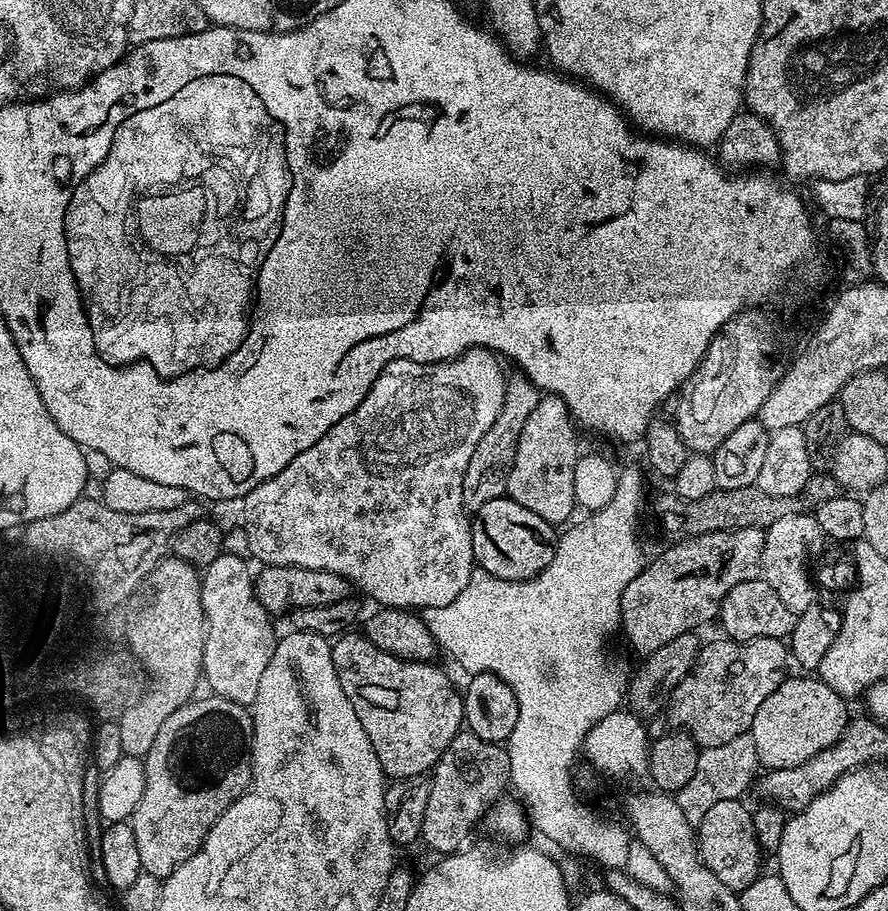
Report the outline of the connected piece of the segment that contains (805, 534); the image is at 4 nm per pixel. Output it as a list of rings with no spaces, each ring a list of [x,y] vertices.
[[[807,511],[791,512],[788,516],[778,518],[764,532],[764,549],[760,570],[763,580],[774,589],[774,594],[782,598],[785,606],[800,613],[810,605],[817,603],[817,585],[814,583],[814,565],[812,559],[826,545],[824,531],[818,526],[815,515]]]

